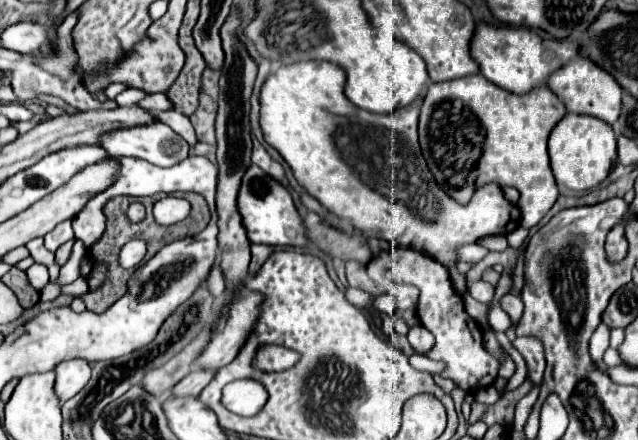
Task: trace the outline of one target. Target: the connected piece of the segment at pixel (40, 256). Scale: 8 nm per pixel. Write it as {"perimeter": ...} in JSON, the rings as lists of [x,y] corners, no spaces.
{"perimeter":[[[34,238],[26,244],[26,248],[30,250],[30,256],[34,258],[34,262],[38,264],[44,264],[50,272],[50,282],[56,282],[58,280],[58,272],[60,272],[60,266],[56,264],[56,256],[52,252],[48,252],[44,248],[44,238]]]}

